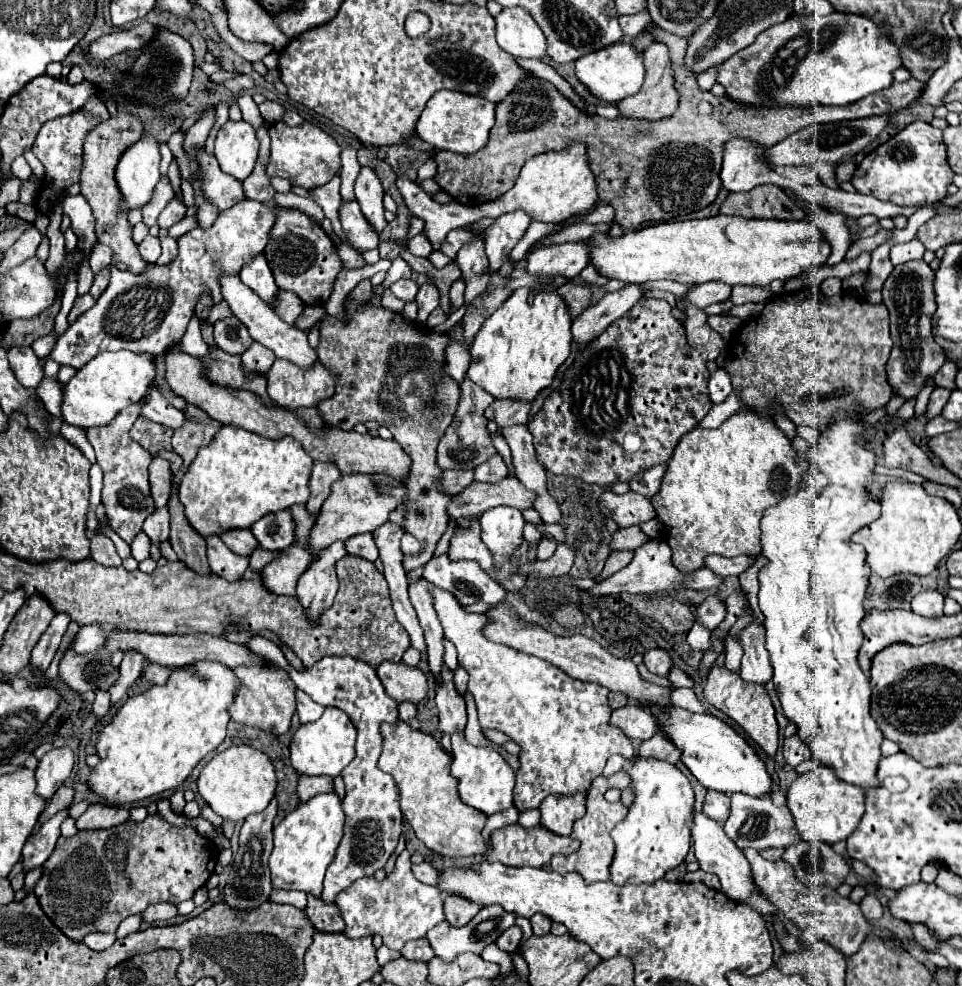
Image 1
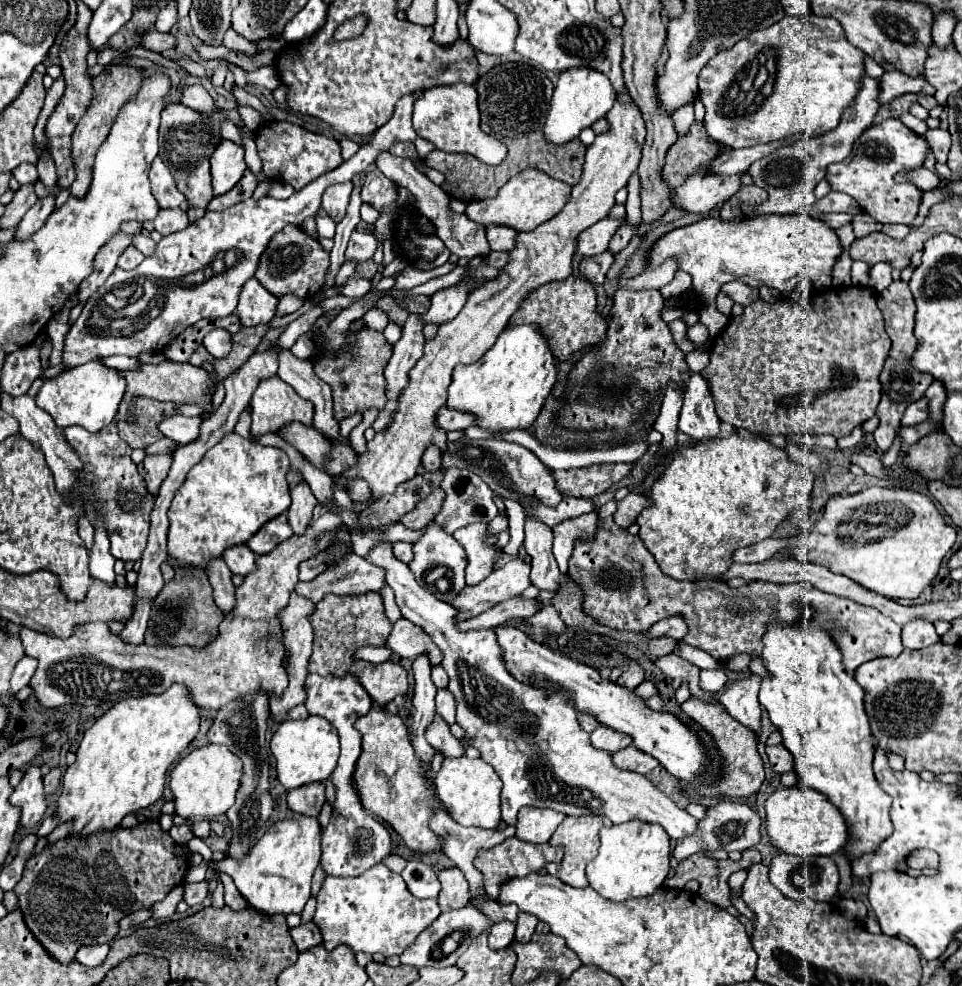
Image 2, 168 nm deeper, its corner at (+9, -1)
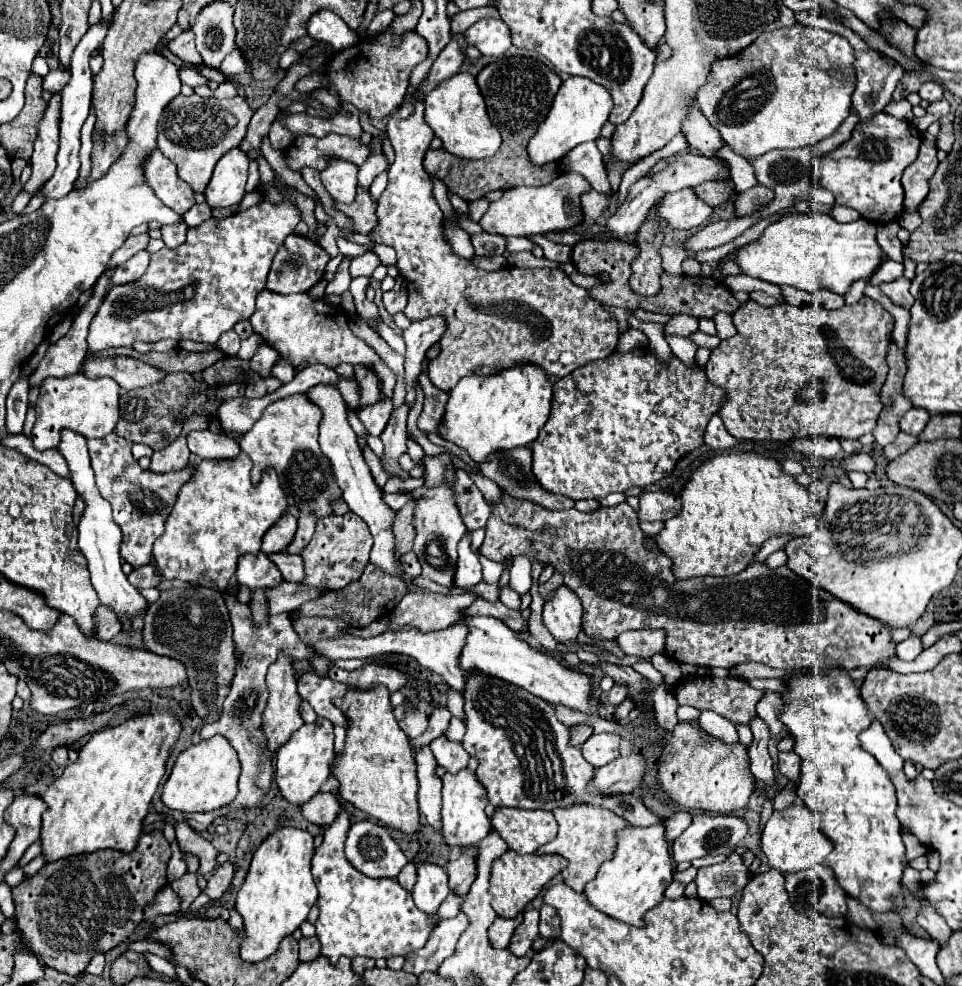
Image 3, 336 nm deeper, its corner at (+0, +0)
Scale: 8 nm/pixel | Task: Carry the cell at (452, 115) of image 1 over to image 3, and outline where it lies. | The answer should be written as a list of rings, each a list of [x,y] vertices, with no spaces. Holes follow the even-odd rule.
[[[457,72],[455,76],[447,78],[445,82],[439,82],[439,86],[427,92],[425,118],[427,124],[433,128],[435,136],[441,138],[443,148],[459,158],[465,160],[491,158],[491,154],[497,154],[501,146],[501,134],[491,124],[475,76],[471,76],[469,72]]]

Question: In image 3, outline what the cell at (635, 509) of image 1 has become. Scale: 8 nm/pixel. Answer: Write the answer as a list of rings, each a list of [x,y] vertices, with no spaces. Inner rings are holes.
[[[643,492],[639,496],[639,520],[669,520],[681,512],[681,498],[665,492]]]

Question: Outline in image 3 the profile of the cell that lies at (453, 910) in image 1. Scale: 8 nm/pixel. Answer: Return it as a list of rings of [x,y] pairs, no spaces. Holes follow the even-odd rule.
[[[465,850],[459,858],[451,860],[447,864],[449,874],[449,888],[455,890],[455,894],[465,896],[477,876],[477,852]]]

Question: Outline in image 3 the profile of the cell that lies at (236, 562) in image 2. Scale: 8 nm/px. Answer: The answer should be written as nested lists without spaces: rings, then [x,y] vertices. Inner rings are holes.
[[[259,552],[257,556],[245,554],[239,560],[239,566],[237,566],[237,582],[241,586],[247,586],[249,590],[275,588],[277,584],[283,582],[283,576],[281,576],[279,568],[263,552]]]

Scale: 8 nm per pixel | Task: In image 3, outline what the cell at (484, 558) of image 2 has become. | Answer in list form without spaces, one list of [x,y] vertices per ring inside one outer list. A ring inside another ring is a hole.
[[[467,534],[467,538],[463,538],[463,542],[459,544],[459,558],[457,558],[457,570],[455,570],[455,586],[459,588],[467,588],[467,586],[475,586],[477,582],[481,582],[481,564],[479,558],[471,552],[471,538]]]

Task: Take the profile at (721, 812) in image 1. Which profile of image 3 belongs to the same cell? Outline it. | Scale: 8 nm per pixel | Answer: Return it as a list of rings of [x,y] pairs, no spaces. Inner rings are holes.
[[[677,812],[677,814],[669,816],[669,818],[663,822],[667,842],[671,844],[671,842],[673,842],[689,824],[691,824],[691,814],[687,814],[687,812]]]

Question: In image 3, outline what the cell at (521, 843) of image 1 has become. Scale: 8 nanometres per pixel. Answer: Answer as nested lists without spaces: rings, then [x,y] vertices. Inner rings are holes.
[[[507,850],[499,860],[495,860],[491,870],[491,886],[489,892],[493,896],[491,906],[501,918],[515,918],[525,910],[525,906],[547,886],[547,882],[557,876],[567,866],[565,858],[559,858],[557,854],[527,854],[521,856],[513,850]]]

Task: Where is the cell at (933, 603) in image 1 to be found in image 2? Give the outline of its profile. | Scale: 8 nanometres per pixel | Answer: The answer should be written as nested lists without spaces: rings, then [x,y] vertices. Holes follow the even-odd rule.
[[[916,617],[904,625],[902,641],[906,649],[922,649],[922,647],[930,647],[932,643],[938,643],[940,637],[930,621]]]

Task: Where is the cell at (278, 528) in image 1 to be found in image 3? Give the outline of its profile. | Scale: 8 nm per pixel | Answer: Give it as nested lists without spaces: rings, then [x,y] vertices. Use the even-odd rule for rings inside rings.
[[[291,512],[281,514],[281,518],[275,522],[275,526],[271,526],[271,530],[267,530],[267,534],[263,536],[263,552],[265,554],[273,554],[273,552],[283,552],[297,530],[297,518]]]

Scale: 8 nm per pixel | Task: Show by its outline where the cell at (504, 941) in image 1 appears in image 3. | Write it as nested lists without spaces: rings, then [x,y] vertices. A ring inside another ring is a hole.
[[[523,916],[517,918],[495,918],[495,922],[489,928],[489,942],[493,948],[507,948],[515,928],[521,924]]]

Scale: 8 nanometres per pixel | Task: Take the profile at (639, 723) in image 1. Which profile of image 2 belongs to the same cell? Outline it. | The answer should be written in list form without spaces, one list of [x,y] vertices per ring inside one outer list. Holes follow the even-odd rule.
[[[598,725],[594,731],[592,731],[592,737],[590,741],[594,743],[594,747],[598,749],[604,749],[604,751],[610,751],[610,753],[616,753],[624,747],[628,747],[632,743],[630,735],[626,733],[620,733],[608,725]]]

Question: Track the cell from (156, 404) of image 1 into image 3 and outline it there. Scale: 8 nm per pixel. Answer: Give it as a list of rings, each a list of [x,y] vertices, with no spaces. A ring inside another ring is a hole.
[[[195,430],[187,436],[191,454],[199,460],[233,460],[239,456],[239,444],[223,434],[213,434],[209,430]]]

